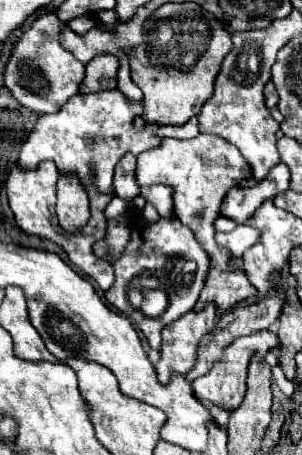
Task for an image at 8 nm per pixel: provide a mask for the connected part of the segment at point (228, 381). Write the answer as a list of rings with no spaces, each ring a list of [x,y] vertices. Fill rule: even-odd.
[[[262,330],[262,332],[256,332],[252,336],[244,336],[244,338],[236,338],[230,348],[224,350],[224,356],[218,364],[214,364],[212,372],[208,372],[206,376],[202,376],[200,380],[194,380],[192,388],[194,388],[194,396],[202,402],[202,400],[208,400],[212,402],[214,406],[220,406],[220,408],[226,408],[226,410],[234,410],[240,406],[244,394],[246,394],[246,370],[248,370],[248,362],[250,362],[250,356],[254,352],[260,352],[260,354],[266,354],[272,346],[276,346],[278,340],[272,332],[268,330]]]

